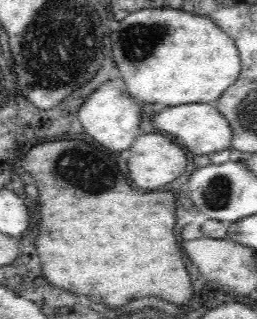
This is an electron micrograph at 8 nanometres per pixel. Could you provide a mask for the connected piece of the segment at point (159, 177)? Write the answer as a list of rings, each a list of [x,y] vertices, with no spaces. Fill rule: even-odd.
[[[159,133],[139,135],[131,145],[129,174],[135,186],[157,190],[185,172],[190,154],[171,138]]]

